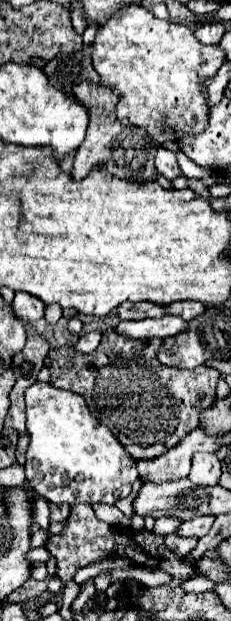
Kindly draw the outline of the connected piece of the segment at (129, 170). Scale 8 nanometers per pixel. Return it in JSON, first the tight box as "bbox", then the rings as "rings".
{"bbox":[72,83,158,183],"rings":[[[80,83],[76,85],[74,97],[78,99],[78,103],[88,107],[90,123],[88,123],[86,139],[82,147],[76,151],[72,177],[76,181],[82,181],[94,167],[106,167],[110,175],[132,181],[132,183],[156,181],[154,155],[156,155],[158,145],[148,137],[148,133],[142,127],[136,127],[132,123],[122,123],[116,119],[115,107],[118,102],[116,92],[110,87],[102,87],[102,85],[92,87],[92,83]]]}

